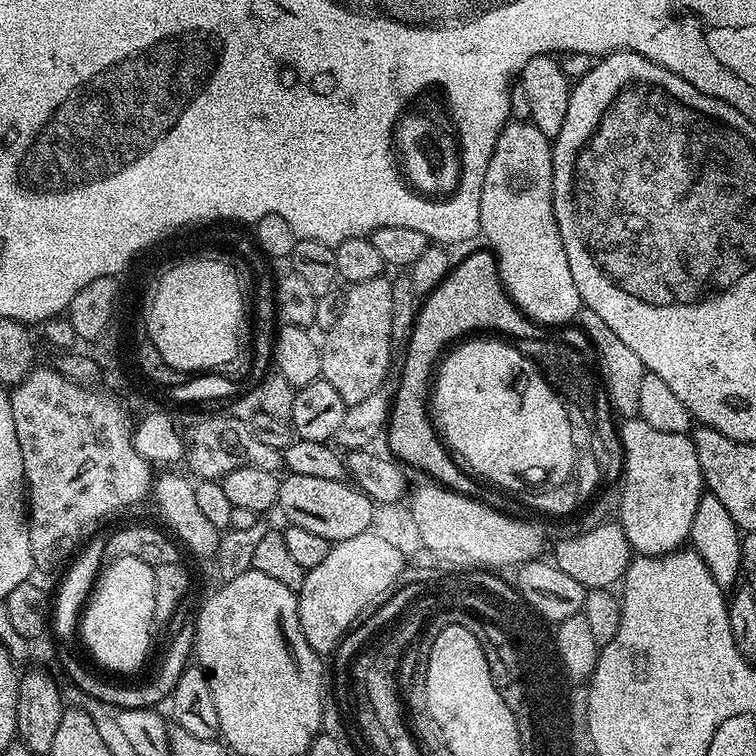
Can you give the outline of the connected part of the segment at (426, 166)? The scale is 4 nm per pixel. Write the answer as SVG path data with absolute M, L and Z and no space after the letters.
M432 86L410 98L392 127L392 147L398 153L400 175L420 193L425 204L448 204L464 188L464 132L460 132L460 120L450 113L450 101L445 87Z

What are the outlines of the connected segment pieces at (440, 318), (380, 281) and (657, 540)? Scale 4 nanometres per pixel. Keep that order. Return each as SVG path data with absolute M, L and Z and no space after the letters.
M483 251L468 255L461 264L459 261L452 271L449 272L448 277L434 291L427 293L423 297L424 305L418 308L418 311L415 313L413 330L409 336L408 345L402 352L402 355L404 355L404 365L400 368L400 385L394 388L394 395L391 399L391 412L388 415L386 429L386 441L388 440L389 448L387 451L401 465L407 466L409 469L412 467L417 468L420 472L425 472L428 475L425 477L429 481L439 484L442 488L447 488L449 492L456 492L459 496L471 496L473 498L483 497L485 485L477 482L461 467L457 457L446 447L433 417L430 415L430 389L434 384L434 373L437 371L438 361L449 345L459 341L461 338L467 337L469 334L499 334L501 337L511 338L516 342L523 342L539 337L542 332L541 325L531 320L512 301L512 297L509 296L504 288L504 283L500 277L500 268L496 265L495 255L491 251Z
M383 275L366 282L351 285L344 292L345 305L338 322L326 332L322 340L320 375L338 394L346 405L361 402L375 391L385 387L388 371L392 368L394 349L391 340L391 318L398 307L392 297L392 284Z
M628 418L621 424L624 425L619 425L618 431L624 447L624 488L620 492L618 522L624 527L633 553L641 556L664 556L668 552L675 552L683 545L680 543L688 540L698 502L706 492L702 466L698 466L698 450L694 450L691 435L666 434L663 430L654 430L654 426L639 418Z

